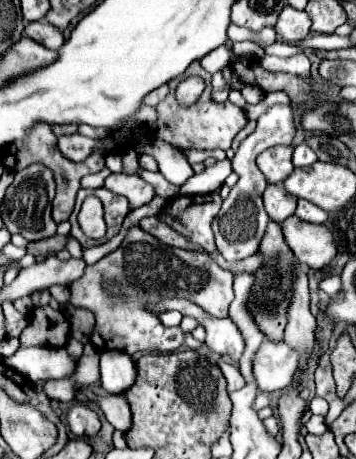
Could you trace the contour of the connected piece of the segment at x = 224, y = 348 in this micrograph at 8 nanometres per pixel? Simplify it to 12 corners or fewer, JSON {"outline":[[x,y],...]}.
{"outline":[[183,298],[147,304],[179,310],[207,330],[205,344],[239,362],[245,342],[229,318],[215,318]]}

